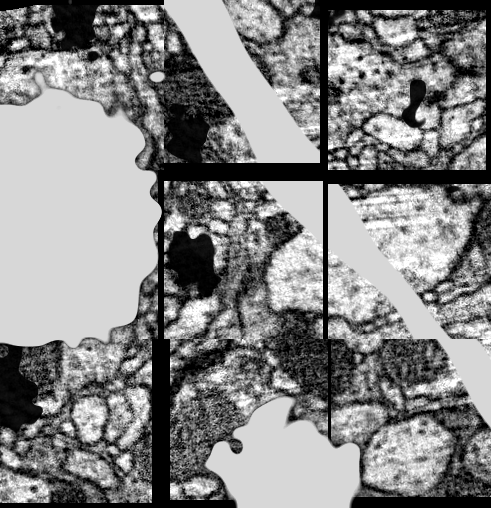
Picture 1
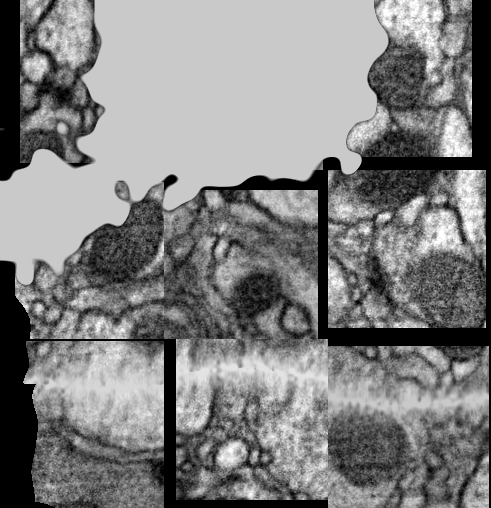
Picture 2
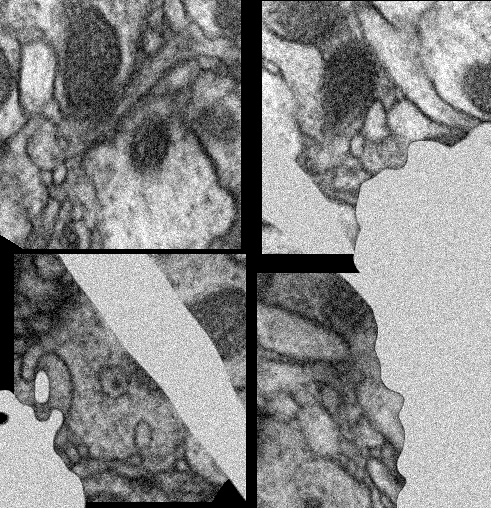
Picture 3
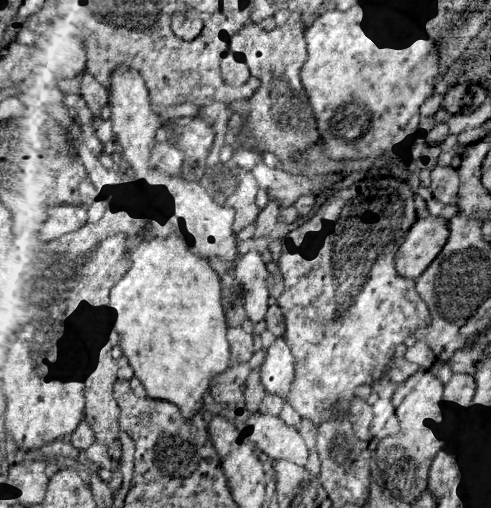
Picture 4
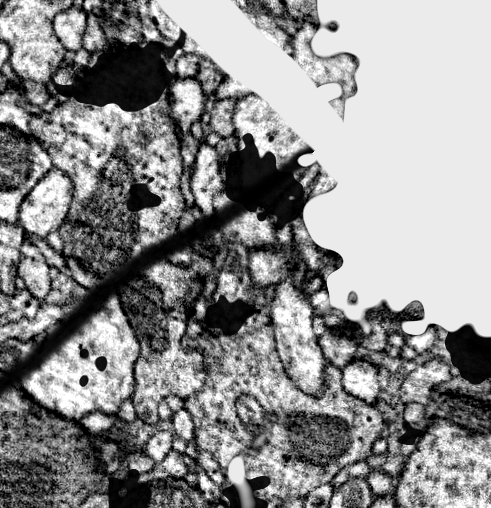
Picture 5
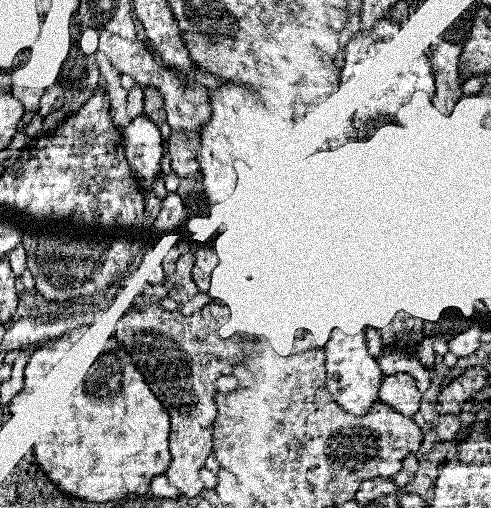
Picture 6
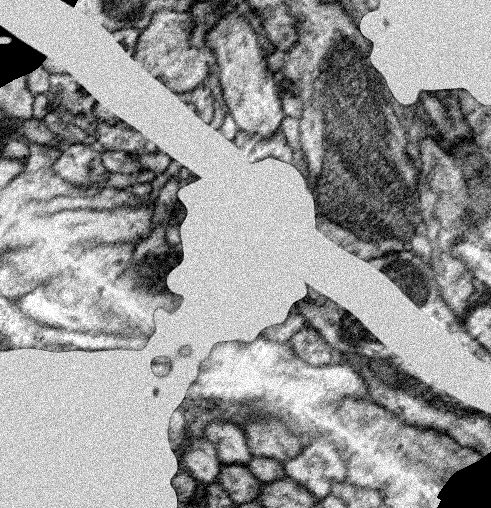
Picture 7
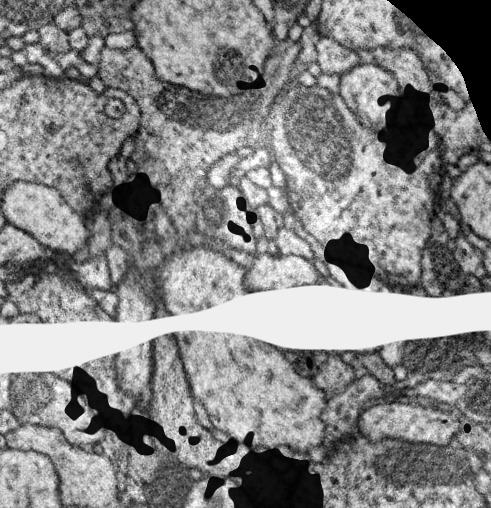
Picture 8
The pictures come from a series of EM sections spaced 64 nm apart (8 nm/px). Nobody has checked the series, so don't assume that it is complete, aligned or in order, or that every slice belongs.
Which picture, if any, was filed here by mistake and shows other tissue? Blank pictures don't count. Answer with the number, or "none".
7

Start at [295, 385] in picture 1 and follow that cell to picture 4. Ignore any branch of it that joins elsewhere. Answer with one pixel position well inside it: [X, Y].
[62, 218]

